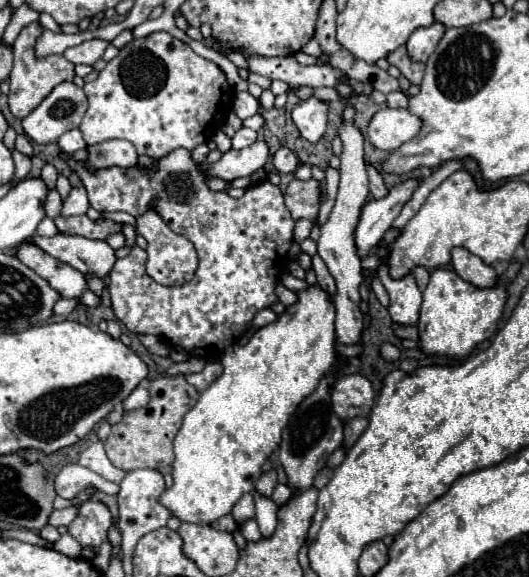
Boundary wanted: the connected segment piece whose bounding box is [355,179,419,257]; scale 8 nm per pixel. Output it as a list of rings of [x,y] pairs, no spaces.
[[[415,179],[405,181],[397,187],[393,187],[387,197],[375,199],[365,205],[365,209],[361,211],[359,223],[355,227],[355,247],[357,247],[359,257],[367,255],[369,249],[373,249],[383,239],[385,231],[391,229],[395,217],[399,215],[401,207],[409,201],[409,197],[417,189],[417,185],[419,185],[419,181],[415,181]]]

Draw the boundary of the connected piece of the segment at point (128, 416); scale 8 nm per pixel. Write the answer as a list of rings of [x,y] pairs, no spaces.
[[[183,375],[175,377],[159,377],[147,383],[151,401],[147,407],[125,413],[123,419],[111,427],[111,435],[105,443],[105,453],[109,461],[123,471],[133,471],[141,467],[159,469],[173,463],[173,437],[177,435],[183,415],[195,407],[199,399],[199,391],[185,381]]]

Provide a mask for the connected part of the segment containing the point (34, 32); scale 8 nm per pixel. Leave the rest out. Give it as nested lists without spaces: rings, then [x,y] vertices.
[[[35,21],[35,23],[23,27],[17,41],[13,43],[15,61],[13,61],[13,71],[11,71],[11,77],[9,77],[9,85],[11,85],[9,109],[19,119],[27,117],[53,91],[53,87],[57,87],[63,81],[73,81],[73,77],[75,77],[73,63],[69,63],[63,55],[49,55],[45,59],[35,57],[33,47],[35,47],[35,41],[37,41],[39,35],[41,35],[41,25]]]

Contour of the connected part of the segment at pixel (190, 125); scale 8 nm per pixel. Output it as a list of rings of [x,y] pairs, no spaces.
[[[165,31],[151,33],[145,39],[133,39],[127,43],[119,55],[105,65],[95,81],[85,83],[83,91],[89,99],[89,109],[79,129],[83,131],[87,145],[95,145],[107,139],[127,139],[137,147],[141,157],[149,159],[163,159],[179,147],[191,151],[193,147],[207,143],[211,135],[221,127],[231,107],[233,95],[225,73],[213,61],[199,57],[189,45]]]

